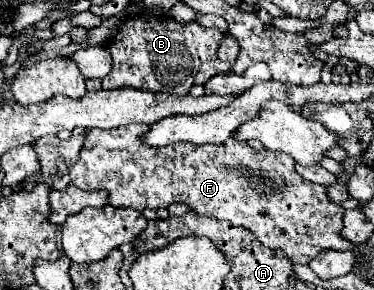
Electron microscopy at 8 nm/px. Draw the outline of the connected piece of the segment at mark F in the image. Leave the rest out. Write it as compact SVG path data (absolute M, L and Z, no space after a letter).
M129 124L115 130L87 130L85 142L79 154L79 162L69 170L71 184L85 190L85 192L107 192L107 204L117 208L133 208L133 210L157 210L169 208L171 204L187 204L197 214L211 216L217 220L225 220L233 226L243 226L251 230L257 240L271 248L281 250L293 264L309 264L321 250L353 250L353 244L347 244L341 238L343 228L343 208L327 198L325 186L309 182L295 172L295 160L283 152L269 152L259 150L255 152L249 148L247 142L239 142L233 136L225 140L225 144L207 144L207 146L193 146L193 144L171 144L163 148L149 146L141 140L141 134L147 132L147 126Z

